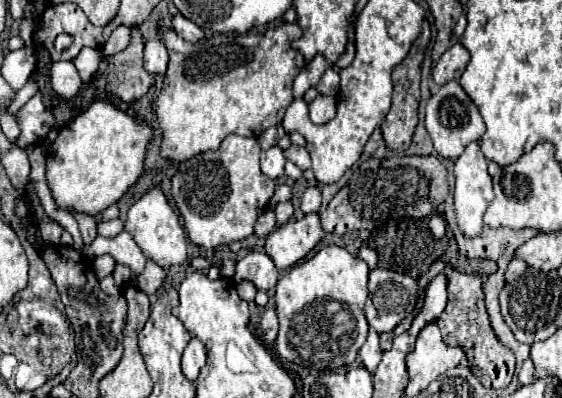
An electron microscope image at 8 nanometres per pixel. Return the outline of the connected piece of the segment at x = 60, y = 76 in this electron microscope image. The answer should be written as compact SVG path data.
M54 62L50 84L60 96L72 98L80 90L82 80L80 80L80 76L76 72L76 66L72 62Z

